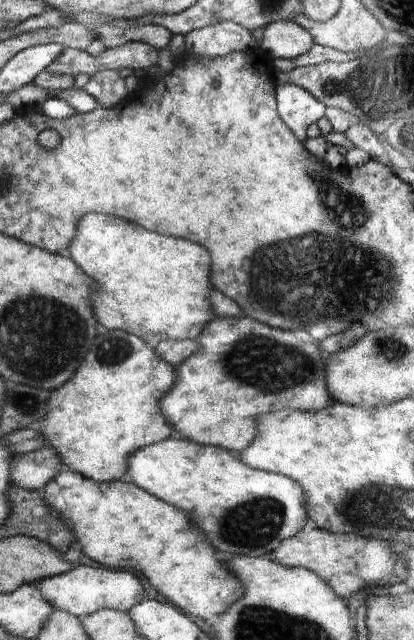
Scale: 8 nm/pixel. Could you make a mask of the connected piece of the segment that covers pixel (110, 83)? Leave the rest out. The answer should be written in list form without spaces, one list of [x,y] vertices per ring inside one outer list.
[[[105,70],[90,77],[83,88],[90,96],[93,96],[102,107],[113,107],[118,103],[124,103],[128,96],[125,87],[125,78],[117,70]]]

